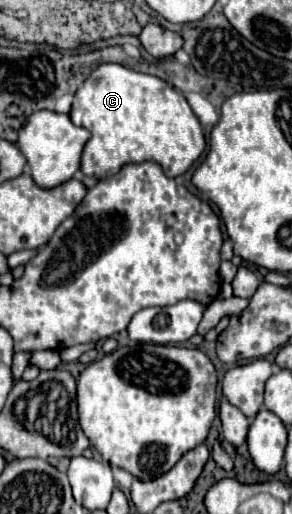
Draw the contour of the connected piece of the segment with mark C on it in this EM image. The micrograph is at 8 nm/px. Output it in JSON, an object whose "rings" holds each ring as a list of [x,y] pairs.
{"rings":[[[100,64],[92,74],[86,78],[86,82],[78,88],[74,94],[74,104],[70,110],[70,118],[74,124],[84,126],[92,132],[92,138],[86,142],[82,152],[82,174],[94,176],[98,180],[116,174],[122,166],[132,162],[158,162],[168,178],[176,178],[184,174],[204,152],[206,140],[202,134],[202,126],[192,112],[186,98],[174,90],[168,82],[142,74],[130,68],[124,68],[122,64]]]}

